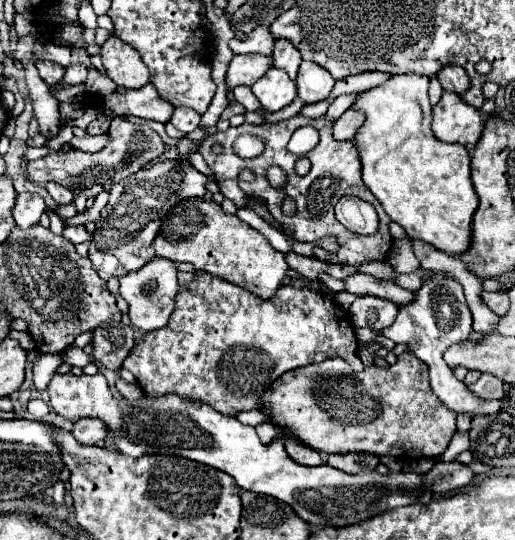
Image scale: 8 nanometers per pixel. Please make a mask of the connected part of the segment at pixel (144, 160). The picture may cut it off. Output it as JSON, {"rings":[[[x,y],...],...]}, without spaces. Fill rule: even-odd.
{"rings":[[[115,116],[109,128],[109,142],[103,150],[95,154],[77,152],[77,150],[51,152],[45,158],[31,160],[27,172],[29,178],[39,186],[45,186],[47,182],[57,182],[69,190],[91,188],[93,184],[107,184],[107,182],[117,184],[119,180],[133,176],[135,172],[139,172],[139,168],[145,168],[149,162],[157,160],[163,154],[165,154],[165,144],[153,128],[149,128],[147,124],[131,124],[123,116],[121,118]]]}

